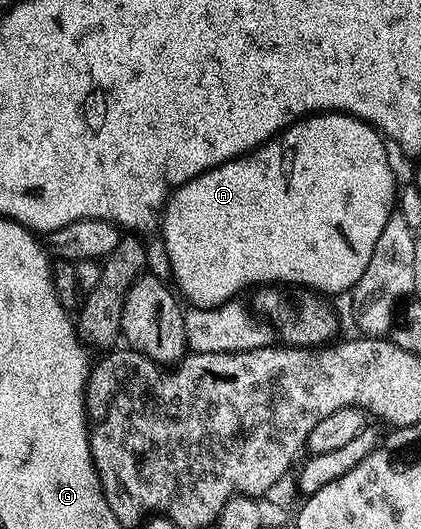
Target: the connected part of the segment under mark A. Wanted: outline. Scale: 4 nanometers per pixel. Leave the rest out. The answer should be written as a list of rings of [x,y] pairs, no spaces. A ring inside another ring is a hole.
[[[324,112],[297,120],[277,138],[267,140],[253,152],[247,152],[245,156],[237,156],[234,160],[219,164],[217,168],[209,168],[186,184],[173,189],[166,201],[160,228],[162,224],[162,240],[166,243],[163,244],[164,250],[168,254],[173,283],[178,283],[177,291],[183,297],[186,295],[191,300],[189,303],[196,308],[216,308],[220,304],[233,301],[237,297],[234,296],[237,292],[242,292],[245,288],[246,292],[259,285],[298,284],[297,286],[303,289],[311,289],[319,294],[349,293],[364,274],[365,267],[368,266],[376,247],[376,240],[396,208],[394,168],[390,165],[390,156],[386,153],[386,148],[388,149],[387,141],[372,125],[357,120],[355,116],[348,116],[344,112]]]

